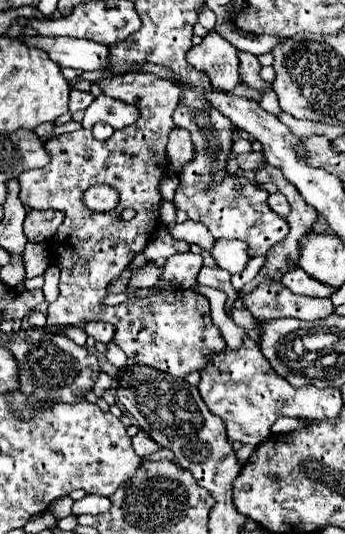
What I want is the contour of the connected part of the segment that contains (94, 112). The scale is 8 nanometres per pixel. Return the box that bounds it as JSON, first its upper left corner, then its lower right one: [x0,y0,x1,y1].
[82,95,138,129]

